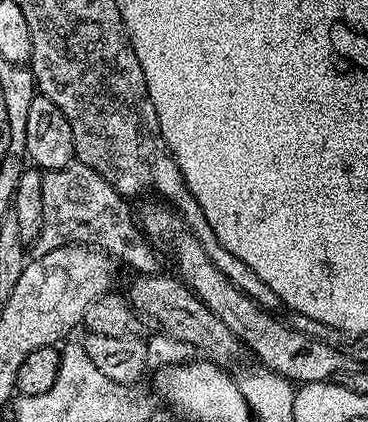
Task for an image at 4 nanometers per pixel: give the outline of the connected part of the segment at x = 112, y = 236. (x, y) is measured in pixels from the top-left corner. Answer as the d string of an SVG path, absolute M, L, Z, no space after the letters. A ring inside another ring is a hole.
M73 162L53 172L45 171L42 182L42 230L36 243L31 245L31 255L45 256L50 254L50 250L58 250L68 244L84 246L91 242L117 261L125 260L130 267L137 268L137 273L155 273L157 253L146 239L141 225L134 219L133 209L132 212L128 209L128 204L129 201L116 192L106 178L85 164Z

